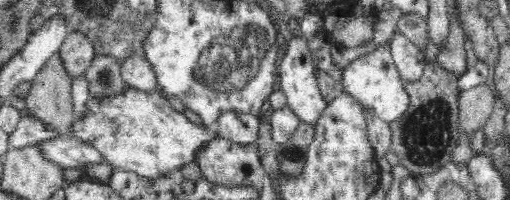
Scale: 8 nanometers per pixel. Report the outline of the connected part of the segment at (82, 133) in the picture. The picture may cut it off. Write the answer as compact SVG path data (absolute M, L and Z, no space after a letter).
M129 88L109 101L93 101L88 103L91 113L85 121L77 121L73 126L72 136L99 151L103 160L111 167L117 167L139 176L141 179L159 180L163 176L179 177L183 168L199 161L199 156L209 148L215 140L216 133L213 125L199 124L170 107L166 96L160 91L147 93Z

